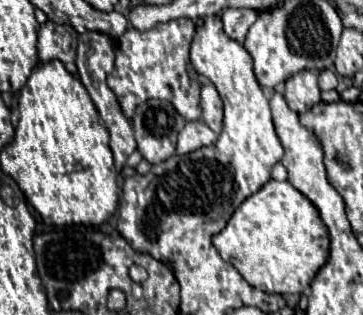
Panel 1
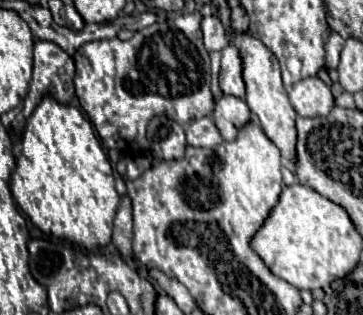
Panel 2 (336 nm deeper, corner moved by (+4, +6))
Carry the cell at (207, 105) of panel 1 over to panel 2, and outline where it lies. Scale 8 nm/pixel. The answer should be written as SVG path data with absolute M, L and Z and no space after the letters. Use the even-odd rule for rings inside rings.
M224 94L214 104L212 120L218 126L224 140L234 140L236 132L238 132L238 126L242 126L250 120L250 110L248 110L244 100Z

